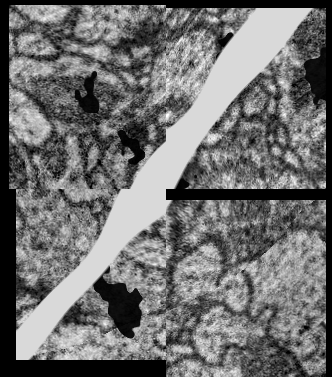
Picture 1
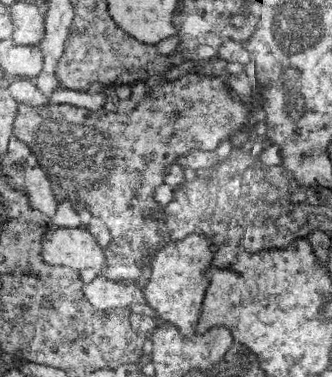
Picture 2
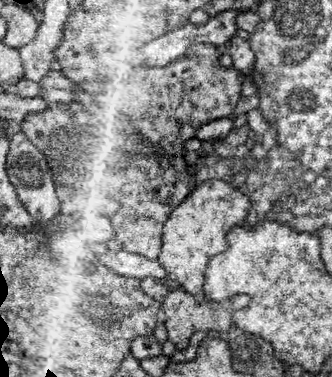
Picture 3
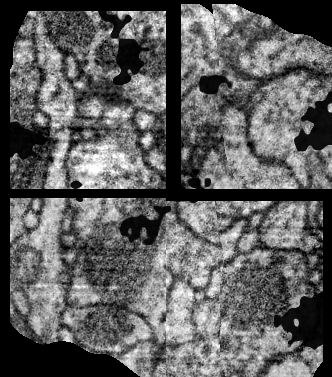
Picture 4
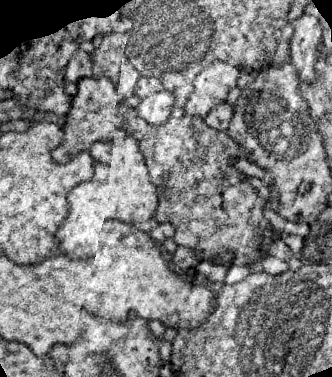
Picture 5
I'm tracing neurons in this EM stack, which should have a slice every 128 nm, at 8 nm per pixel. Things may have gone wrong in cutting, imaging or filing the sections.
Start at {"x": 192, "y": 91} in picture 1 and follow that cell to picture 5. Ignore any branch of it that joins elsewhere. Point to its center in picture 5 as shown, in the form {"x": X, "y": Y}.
{"x": 219, "y": 217}

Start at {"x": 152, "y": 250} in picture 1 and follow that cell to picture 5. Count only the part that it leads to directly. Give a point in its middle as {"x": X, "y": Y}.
{"x": 156, "y": 109}

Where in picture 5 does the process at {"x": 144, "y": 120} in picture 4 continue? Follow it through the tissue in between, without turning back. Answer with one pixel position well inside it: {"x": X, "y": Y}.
{"x": 215, "y": 272}

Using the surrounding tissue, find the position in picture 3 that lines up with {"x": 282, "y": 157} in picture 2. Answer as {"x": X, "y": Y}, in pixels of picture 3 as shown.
{"x": 287, "y": 144}

